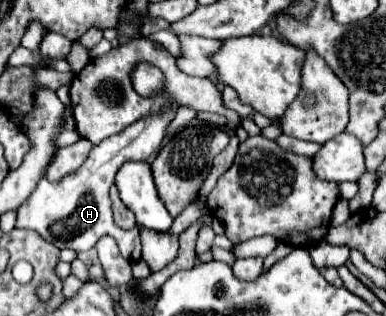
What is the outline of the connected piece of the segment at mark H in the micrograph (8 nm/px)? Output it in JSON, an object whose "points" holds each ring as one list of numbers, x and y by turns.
{"points":[[165,113,163,117,141,119,135,125,127,127,123,133,111,135,101,143,93,145,83,167,71,173,71,177,65,177,55,185,51,185,47,177,39,181,37,189,17,211,17,227,33,229,43,239,51,241,57,249,73,249,73,251,87,251,99,241,101,235,111,235,117,241,121,255,127,261,131,263,139,261,141,259,139,231,137,227,125,231,113,223,109,187,113,185,115,173,125,161,147,161,159,151,161,141,165,137,165,129,171,123,171,119,173,119,173,113]]}

